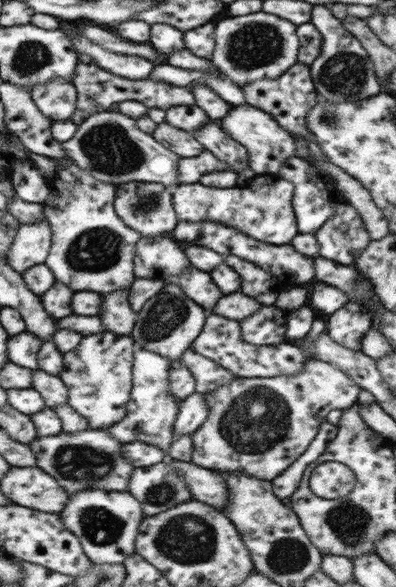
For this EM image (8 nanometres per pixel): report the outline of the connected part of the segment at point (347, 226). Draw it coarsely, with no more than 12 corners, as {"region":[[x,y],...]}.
{"region":[[342,200],[315,233],[319,256],[354,266],[371,241]]}

